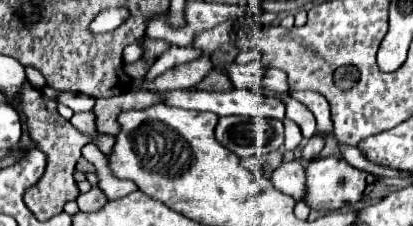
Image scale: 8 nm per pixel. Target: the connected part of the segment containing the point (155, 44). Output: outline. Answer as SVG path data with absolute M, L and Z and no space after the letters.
M143 38L141 40L141 44L145 46L145 58L159 58L163 52L165 52L165 48L167 48L167 42L163 42L163 40L151 40L151 38Z

